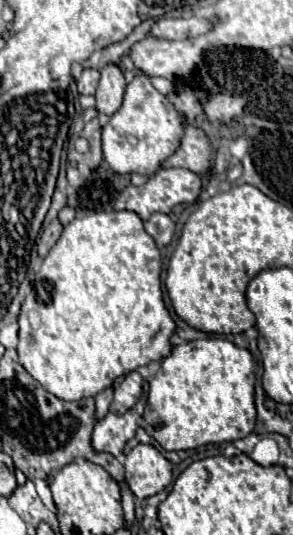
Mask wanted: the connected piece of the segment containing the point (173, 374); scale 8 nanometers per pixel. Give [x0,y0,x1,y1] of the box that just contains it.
[144,338,256,450]

